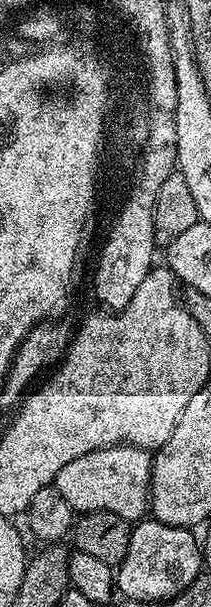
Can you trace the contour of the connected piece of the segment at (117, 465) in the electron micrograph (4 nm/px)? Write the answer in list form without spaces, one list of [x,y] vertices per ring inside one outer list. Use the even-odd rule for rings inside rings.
[[[114,445],[81,455],[81,459],[73,459],[73,463],[61,467],[53,484],[61,495],[65,495],[65,503],[80,514],[109,511],[135,523],[149,509],[152,460],[148,450],[139,449],[136,445]]]

